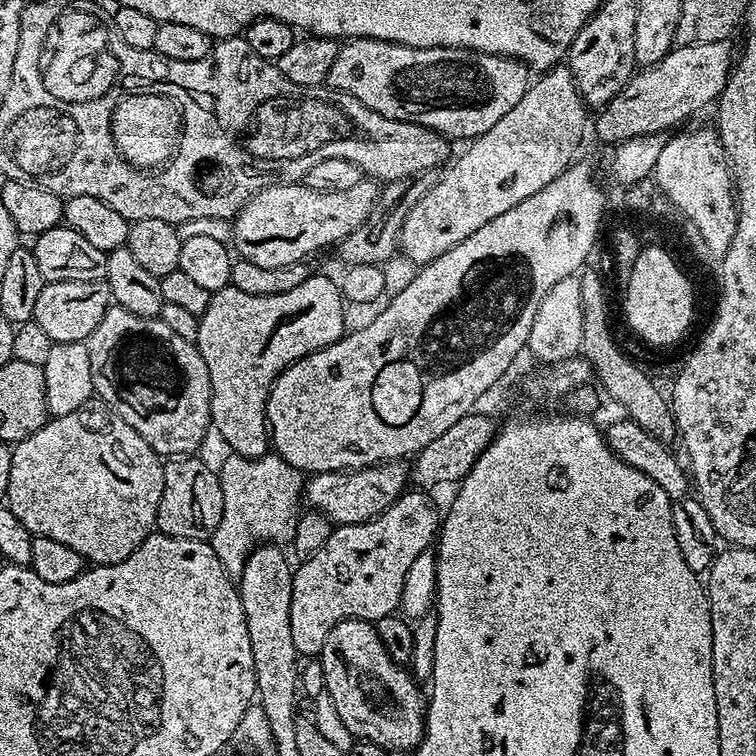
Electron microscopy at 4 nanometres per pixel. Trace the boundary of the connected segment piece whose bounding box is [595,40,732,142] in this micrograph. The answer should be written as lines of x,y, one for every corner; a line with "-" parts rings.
726,40
705,44
680,44
655,64
641,67
609,104
595,113
596,136
621,142
635,136
671,129
670,126
713,103
731,72
732,53

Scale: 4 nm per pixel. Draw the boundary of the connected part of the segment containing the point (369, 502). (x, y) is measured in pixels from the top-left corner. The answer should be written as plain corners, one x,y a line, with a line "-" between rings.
403,459
382,460
364,468
350,468
343,472
317,472
307,481
306,500
313,509
324,513
333,525
365,524
381,516
410,484
410,468

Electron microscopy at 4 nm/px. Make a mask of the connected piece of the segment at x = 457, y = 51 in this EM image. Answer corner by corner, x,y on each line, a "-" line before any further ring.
359,38
340,44
338,58
330,62
326,77
327,87
350,94
350,98
358,98
362,106
370,106
370,110
386,118
409,120
432,128
453,141
463,142
486,134
486,130
490,130
490,126
494,126
502,114
510,114
510,110
518,106
529,83
529,71
507,56
491,56
467,48
408,48
404,44
391,44
389,40

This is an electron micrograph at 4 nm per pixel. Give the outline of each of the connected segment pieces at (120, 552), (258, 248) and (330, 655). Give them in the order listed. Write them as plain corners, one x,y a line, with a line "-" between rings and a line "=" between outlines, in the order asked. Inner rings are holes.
89,402
70,414
49,419
48,423
42,426
42,430
30,434
30,438
21,440
19,444
13,447
6,507
12,511
14,518
18,518
18,522
22,522
22,526
26,526
26,530
32,532
33,536
54,538
54,542
62,542
66,546
78,550
78,554
82,554
85,561
91,562
93,565
117,564
122,562
122,558
134,554
136,547
146,537
153,535
156,515
158,514
158,502
162,502
163,481
164,465
161,457
157,456
156,451
107,404
=
362,178
350,190
337,192
319,192
310,190
302,182
296,184
272,184
269,188
253,191
251,198
244,203
243,208
236,213
230,224
230,240
235,251
243,259
262,267
288,267
292,263
307,261
311,252
324,248
327,244
339,245
350,233
367,224
373,215
372,207
376,204
377,181
371,178
=
338,620
322,650
318,653
325,676
325,692
333,699
335,709
342,718
343,725
350,730
357,741
368,741
380,748
393,752
411,753
424,739
424,722
426,719
426,696
420,693
418,680
407,667
404,668
397,657
386,650
380,635
376,633
375,623
367,620

